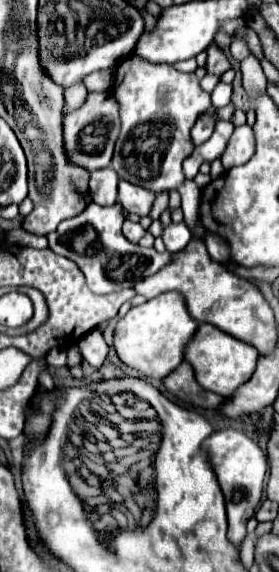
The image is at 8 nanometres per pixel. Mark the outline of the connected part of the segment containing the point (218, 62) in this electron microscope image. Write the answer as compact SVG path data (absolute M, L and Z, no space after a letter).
M212 44L208 48L208 60L206 60L206 72L212 74L212 76L222 76L226 70L230 68L230 62L228 58L216 48L216 44Z

